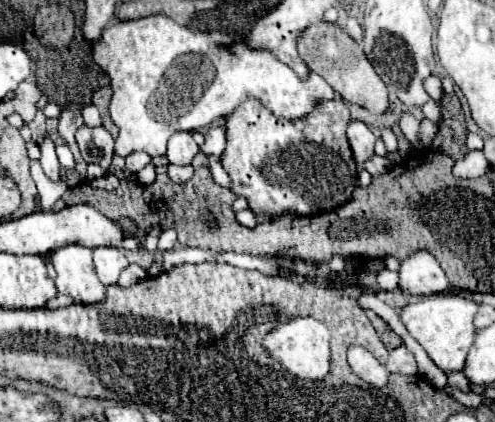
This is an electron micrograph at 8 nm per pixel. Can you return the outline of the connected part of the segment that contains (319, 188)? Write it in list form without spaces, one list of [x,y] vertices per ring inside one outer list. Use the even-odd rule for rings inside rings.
[[[257,99],[241,103],[231,117],[227,117],[227,147],[221,155],[223,169],[231,177],[231,191],[237,197],[245,197],[249,209],[255,215],[275,219],[279,215],[319,215],[323,211],[333,211],[351,201],[357,187],[357,163],[351,145],[345,137],[349,123],[349,107],[341,99],[323,101],[301,121],[285,121],[275,117]]]

